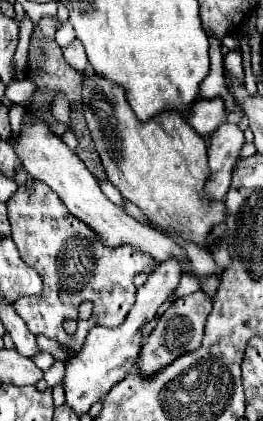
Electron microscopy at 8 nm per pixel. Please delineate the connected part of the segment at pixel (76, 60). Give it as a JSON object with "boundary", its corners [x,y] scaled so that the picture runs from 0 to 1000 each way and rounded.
{"boundary":[[[285,93],[270,107],[255,107],[240,116],[240,131],[247,131],[247,145],[278,159],[278,164],[331,164],[331,131],[316,121],[316,107]]]}

